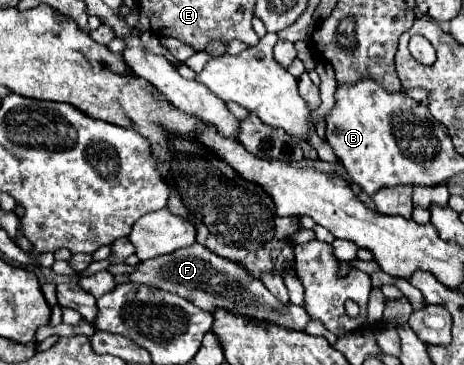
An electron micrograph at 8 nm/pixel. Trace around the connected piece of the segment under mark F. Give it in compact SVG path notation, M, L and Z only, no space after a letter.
M195 243L185 249L177 249L175 253L155 257L151 261L141 261L137 265L137 271L131 273L133 283L153 285L157 289L181 295L183 299L195 303L203 311L215 311L215 309L227 309L235 315L243 315L249 319L275 323L285 329L293 331L305 331L309 323L309 315L303 307L297 307L293 303L281 303L269 289L255 277L247 273L241 265L235 265L235 261L219 257L207 247Z

